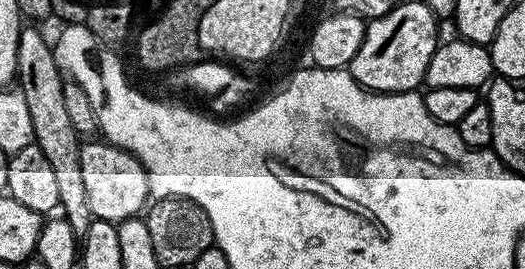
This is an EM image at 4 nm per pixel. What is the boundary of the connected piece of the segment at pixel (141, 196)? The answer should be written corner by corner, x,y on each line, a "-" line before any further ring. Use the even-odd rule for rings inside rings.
96,141
81,142
80,156
82,177
86,184
86,201
93,216
117,225
124,219
137,218
150,199
146,169
132,152
122,147
114,147
107,141
92,142

